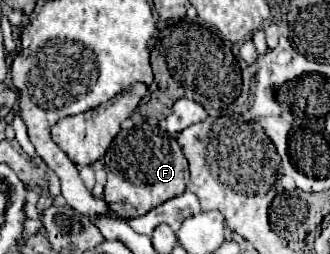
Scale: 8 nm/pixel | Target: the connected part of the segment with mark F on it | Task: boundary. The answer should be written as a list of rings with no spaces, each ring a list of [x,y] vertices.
[[[146,120],[142,126],[124,126],[116,134],[104,156],[104,168],[108,174],[104,200],[122,218],[142,216],[158,204],[180,196],[190,178],[188,160],[184,158],[176,138],[164,132],[158,124],[150,126]]]

